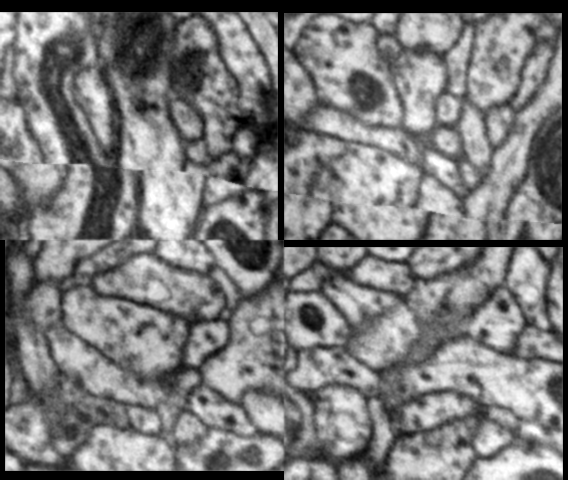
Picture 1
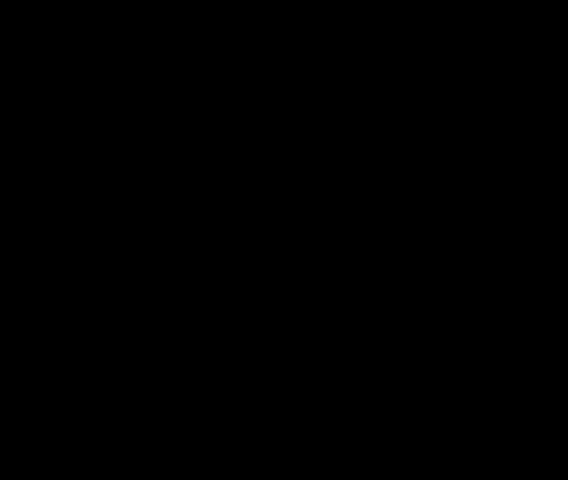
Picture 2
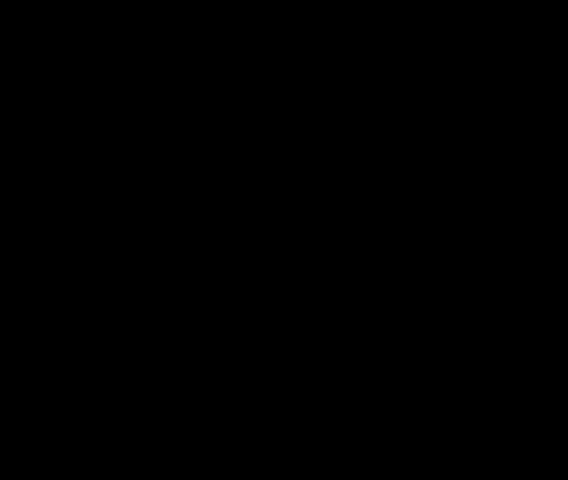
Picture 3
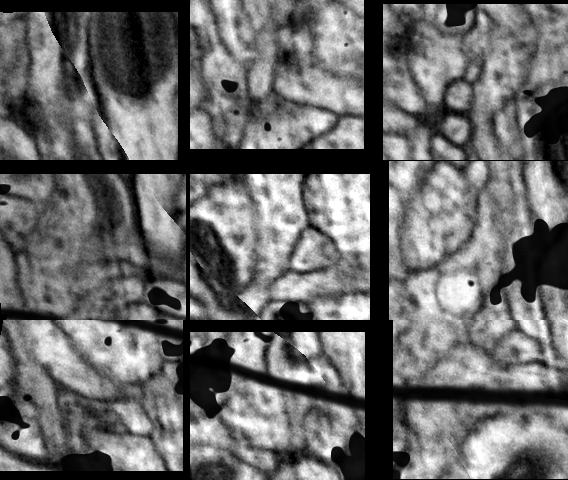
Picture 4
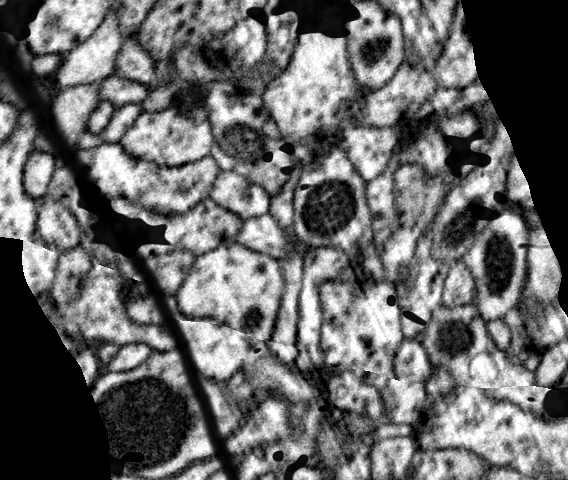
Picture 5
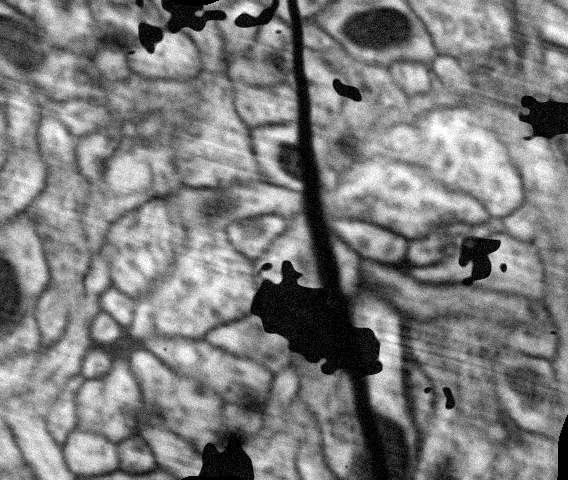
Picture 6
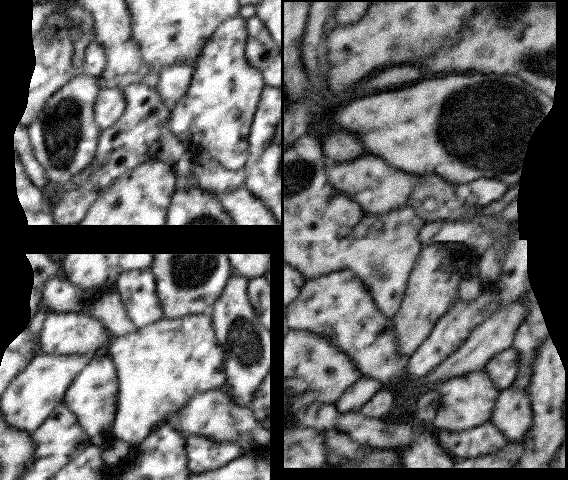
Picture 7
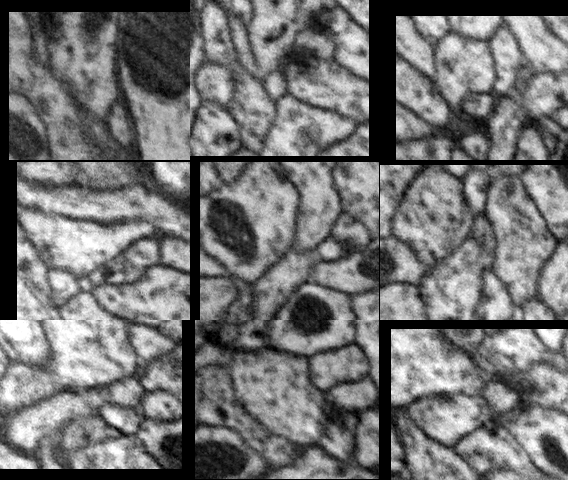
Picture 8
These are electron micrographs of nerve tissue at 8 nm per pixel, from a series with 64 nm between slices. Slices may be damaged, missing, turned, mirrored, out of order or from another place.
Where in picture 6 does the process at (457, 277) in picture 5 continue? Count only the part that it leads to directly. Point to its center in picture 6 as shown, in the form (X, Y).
(413, 78)

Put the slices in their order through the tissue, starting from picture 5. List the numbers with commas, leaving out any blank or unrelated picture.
5, 7, 8, 6, 4, 1

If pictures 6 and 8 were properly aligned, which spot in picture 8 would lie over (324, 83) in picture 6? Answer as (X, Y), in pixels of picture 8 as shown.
(253, 404)

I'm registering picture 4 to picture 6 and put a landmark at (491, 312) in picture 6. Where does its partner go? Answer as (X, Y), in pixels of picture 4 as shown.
(62, 235)

